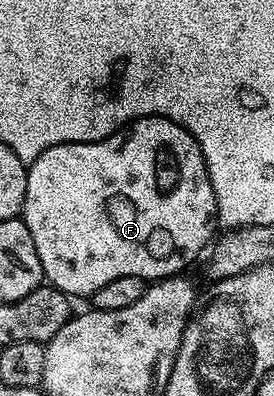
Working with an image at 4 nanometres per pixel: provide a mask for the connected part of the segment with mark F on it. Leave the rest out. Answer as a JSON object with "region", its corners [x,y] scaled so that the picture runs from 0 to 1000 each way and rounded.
{"region":[[[511,293],[376,354],[321,364],[212,364],[164,376],[135,402],[109,407],[77,551],[91,571],[106,571],[106,591],[120,591],[120,621],[135,621],[135,652],[150,652],[161,710],[190,727],[223,730],[248,753],[328,753],[354,732],[369,732],[369,722],[412,712],[412,702],[496,697],[504,707],[562,712],[650,689],[664,679],[653,674],[679,657],[704,654],[726,634],[737,639],[748,619],[774,604],[777,583],[770,586],[755,563],[785,556],[785,492],[755,447],[755,422],[741,414],[741,396],[730,394],[697,336],[679,333],[653,313],[606,303],[599,293]]]}

